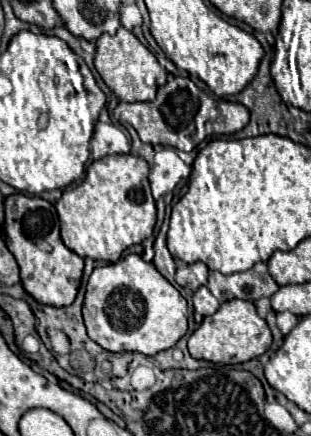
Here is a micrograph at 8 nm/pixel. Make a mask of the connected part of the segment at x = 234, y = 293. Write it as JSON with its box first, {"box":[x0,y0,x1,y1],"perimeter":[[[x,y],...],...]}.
{"box":[207,262,279,302],"perimeter":[[[257,262],[251,270],[231,276],[225,276],[221,272],[209,272],[207,288],[219,302],[227,302],[231,298],[255,302],[259,298],[271,298],[275,290],[279,290],[275,280],[267,272],[265,262]]]}

